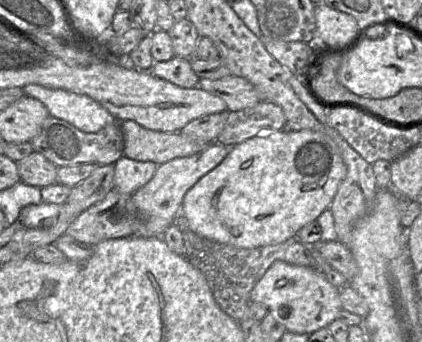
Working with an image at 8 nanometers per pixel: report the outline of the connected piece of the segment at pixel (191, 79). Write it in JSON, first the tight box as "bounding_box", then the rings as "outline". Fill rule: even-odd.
{"bounding_box":[150,56,200,88],"outline":[[[174,56],[169,61],[155,62],[150,72],[182,88],[198,86],[200,78],[191,67],[190,58]]]}

